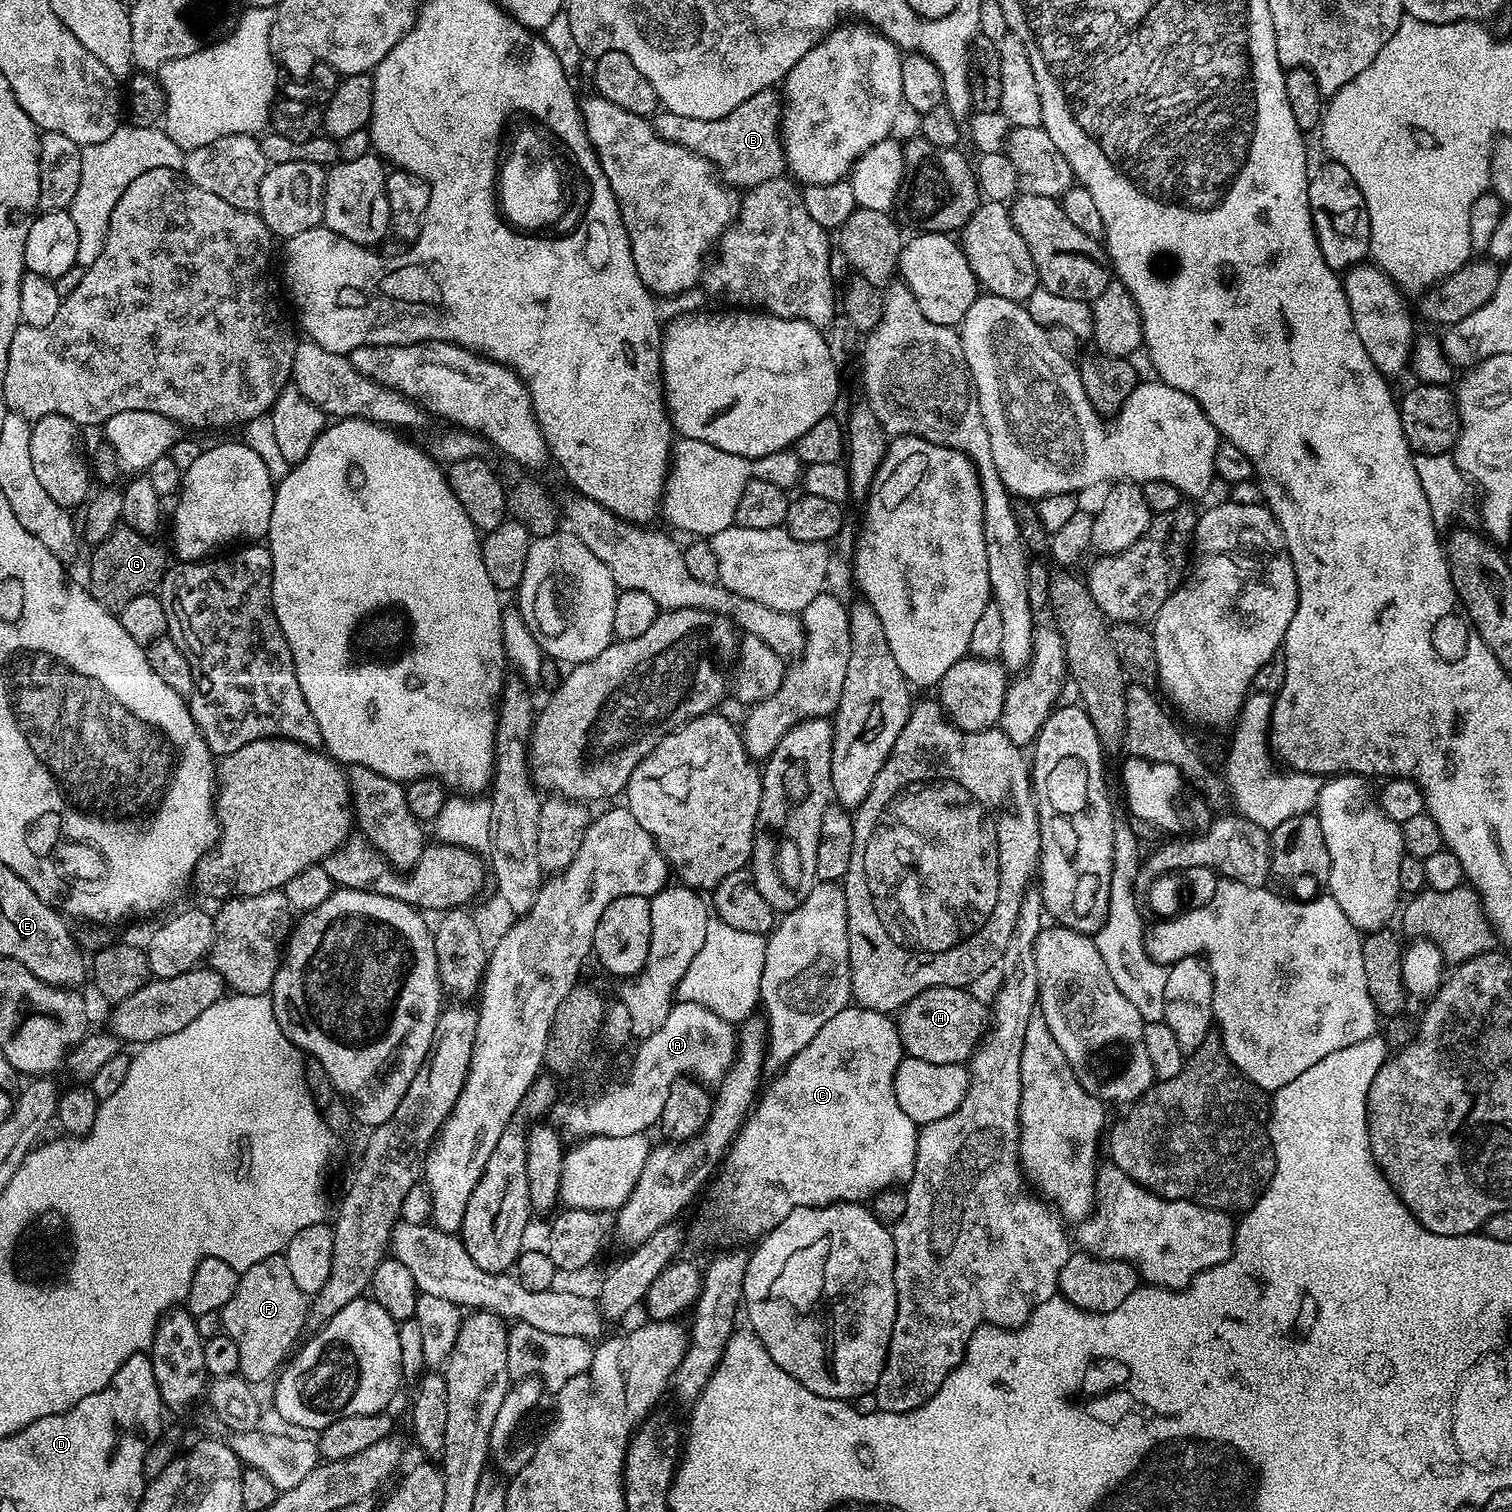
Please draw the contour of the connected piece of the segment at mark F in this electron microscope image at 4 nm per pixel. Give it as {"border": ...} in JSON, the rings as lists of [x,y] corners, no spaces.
{"border":[[[283,1255],[262,1258],[262,1262],[254,1262],[239,1275],[234,1296],[219,1311],[222,1332],[238,1345],[238,1375],[248,1384],[261,1386],[268,1379],[269,1383],[293,1355],[301,1339],[300,1331],[308,1324],[310,1300],[298,1290]]]}

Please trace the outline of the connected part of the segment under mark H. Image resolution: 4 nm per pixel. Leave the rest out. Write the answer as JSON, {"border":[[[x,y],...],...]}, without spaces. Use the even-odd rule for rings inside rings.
{"border":[[[934,986],[930,990],[922,990],[906,1006],[895,1013],[896,1028],[900,1031],[900,1041],[907,1055],[922,1058],[922,1062],[935,1064],[964,1064],[971,1061],[972,1053],[980,1047],[989,1027],[990,1012],[976,996],[971,996],[968,988],[955,988],[954,986]]]}

